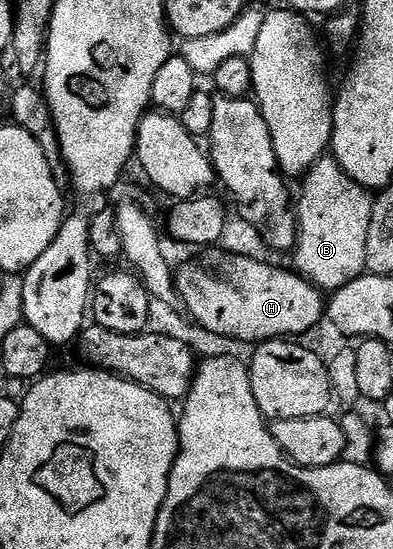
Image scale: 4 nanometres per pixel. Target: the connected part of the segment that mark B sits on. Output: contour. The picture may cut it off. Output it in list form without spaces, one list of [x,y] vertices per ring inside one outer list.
[[[334,158],[317,161],[302,177],[303,193],[297,196],[299,239],[293,249],[294,271],[324,293],[333,294],[367,272],[369,222],[376,197],[362,188]]]

